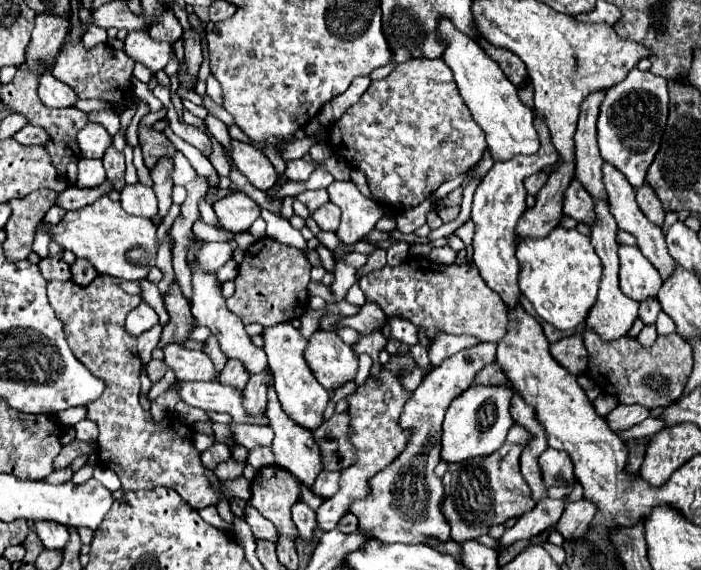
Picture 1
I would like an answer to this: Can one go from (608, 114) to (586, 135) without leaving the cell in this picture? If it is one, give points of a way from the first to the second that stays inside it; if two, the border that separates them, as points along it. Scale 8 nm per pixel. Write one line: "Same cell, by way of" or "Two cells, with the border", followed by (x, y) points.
Two cells, with the border (605, 163), (604, 159), (601, 157), (599, 146), (597, 143), (596, 122), (600, 102), (603, 102), (604, 94), (606, 93), (606, 91)

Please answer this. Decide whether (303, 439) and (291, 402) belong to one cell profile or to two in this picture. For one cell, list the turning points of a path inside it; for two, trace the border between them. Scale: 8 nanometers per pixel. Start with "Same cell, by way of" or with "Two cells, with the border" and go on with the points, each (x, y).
Two cells, with the border (273, 385), (283, 411), (297, 425), (310, 429), (313, 432)

